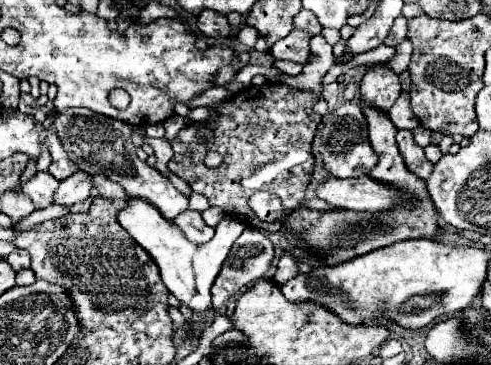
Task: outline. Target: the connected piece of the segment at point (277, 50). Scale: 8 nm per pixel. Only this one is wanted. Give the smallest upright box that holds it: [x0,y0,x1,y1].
[271,29,311,63]

